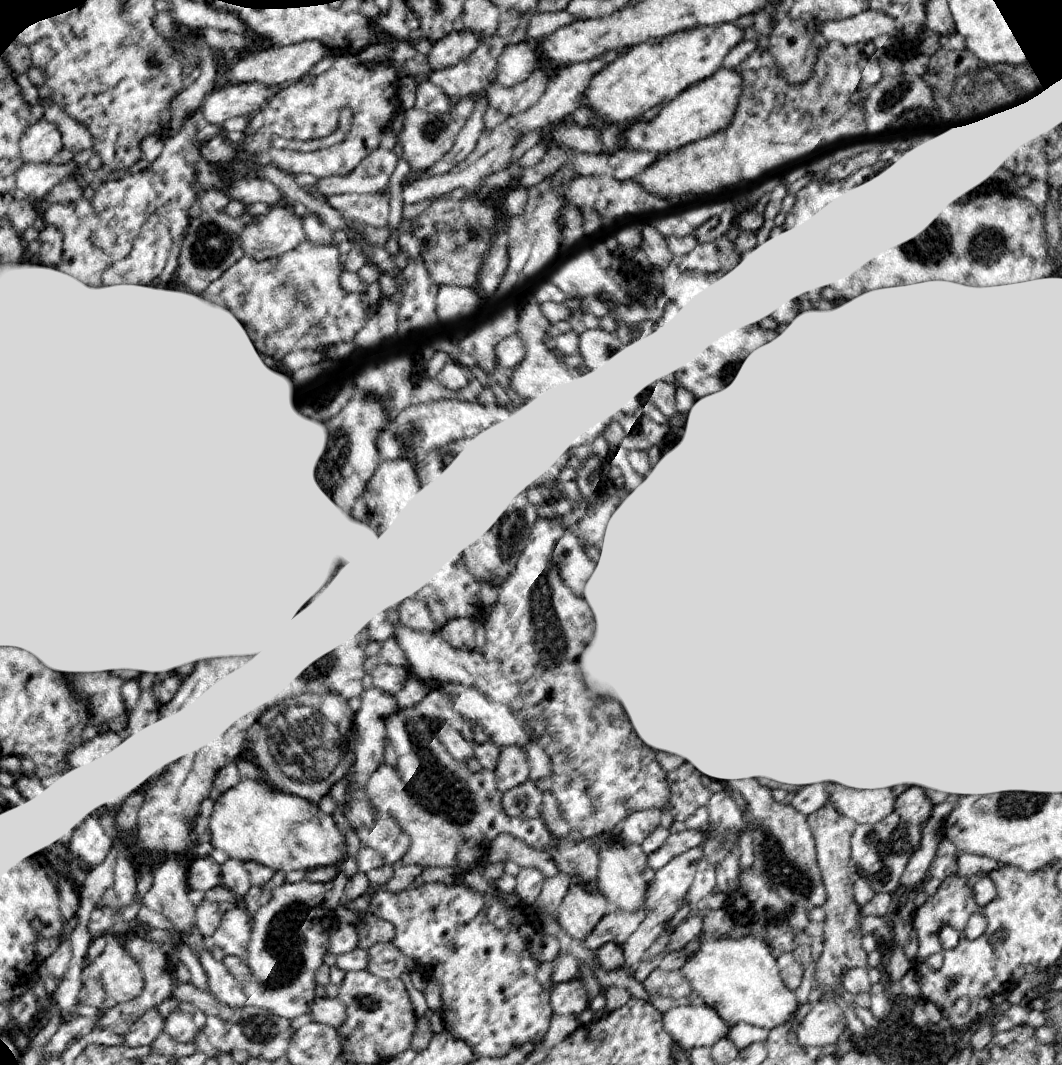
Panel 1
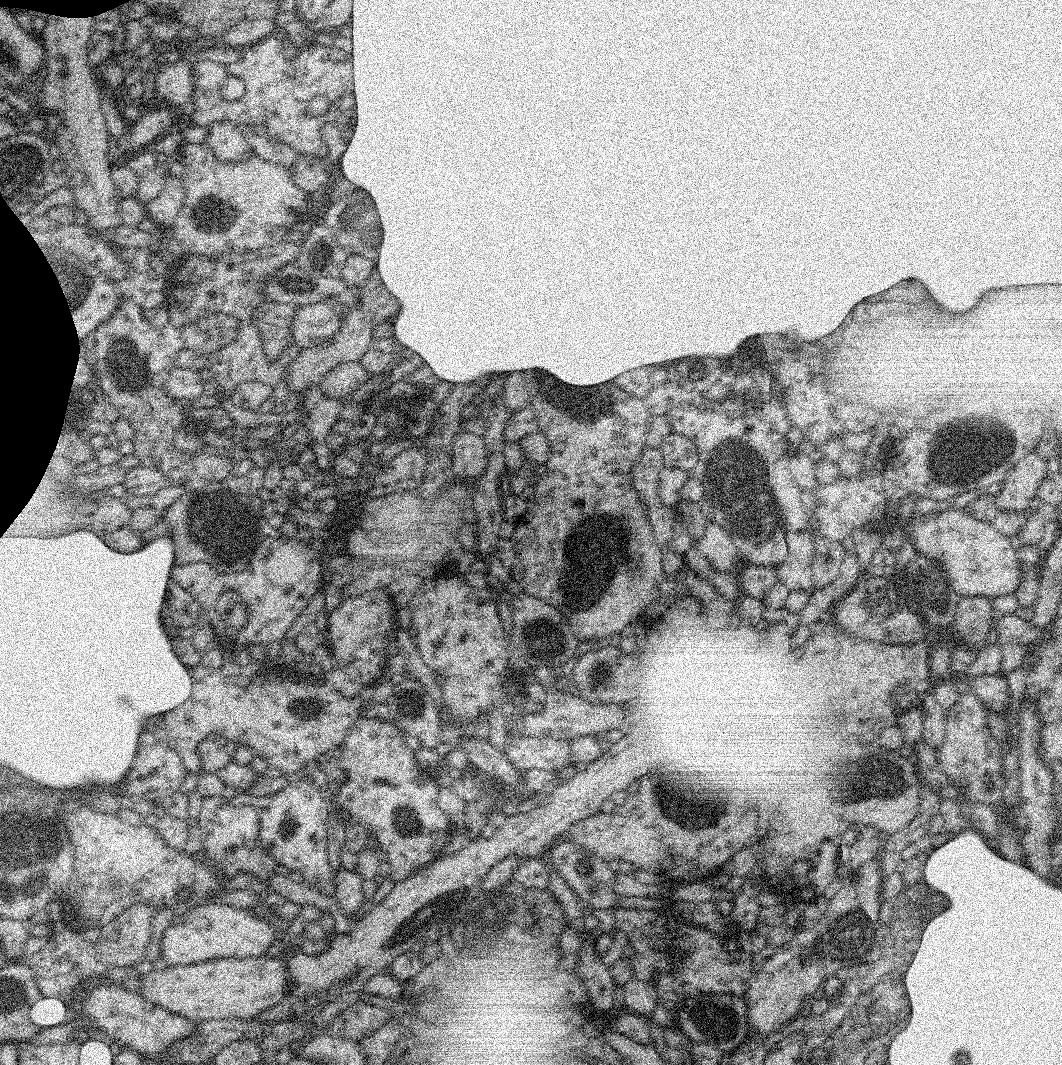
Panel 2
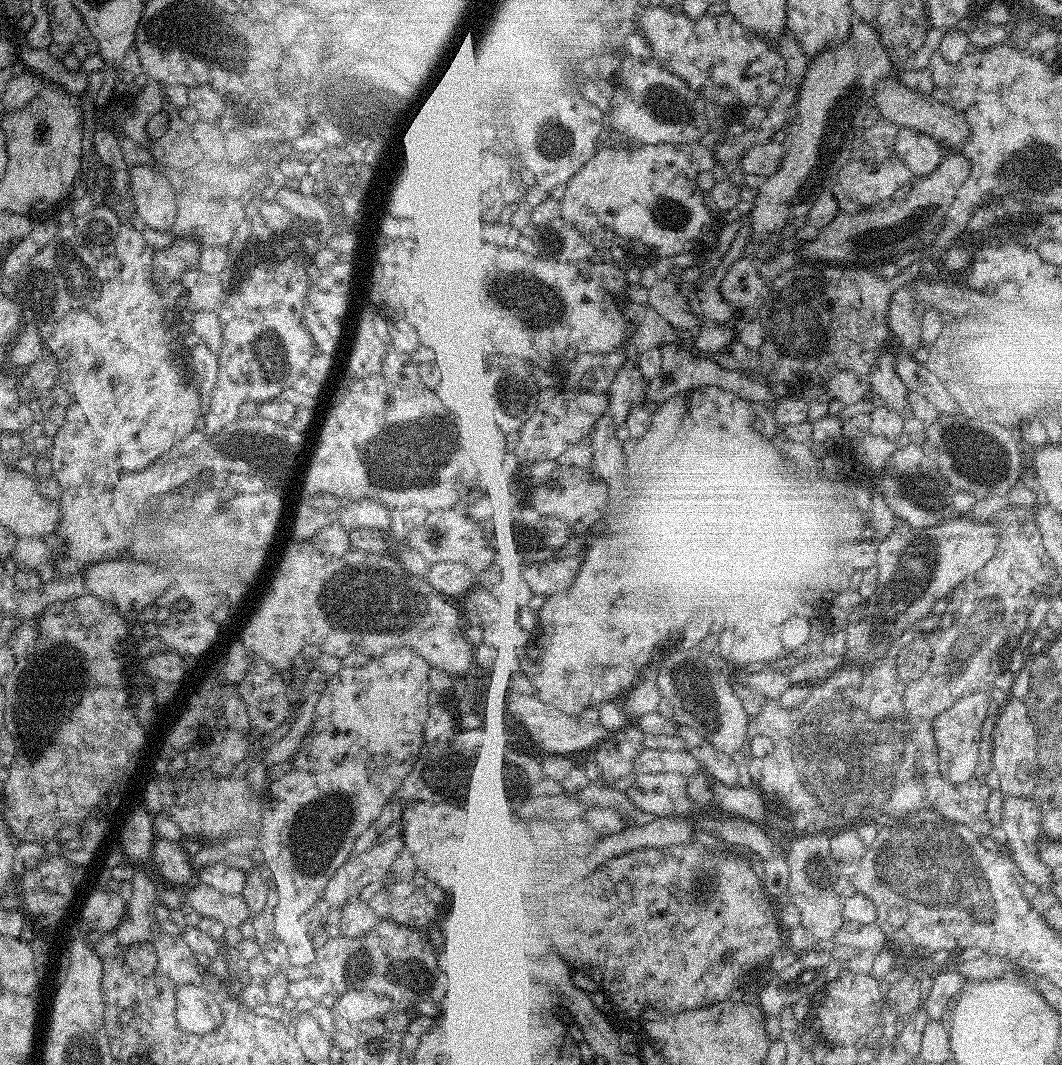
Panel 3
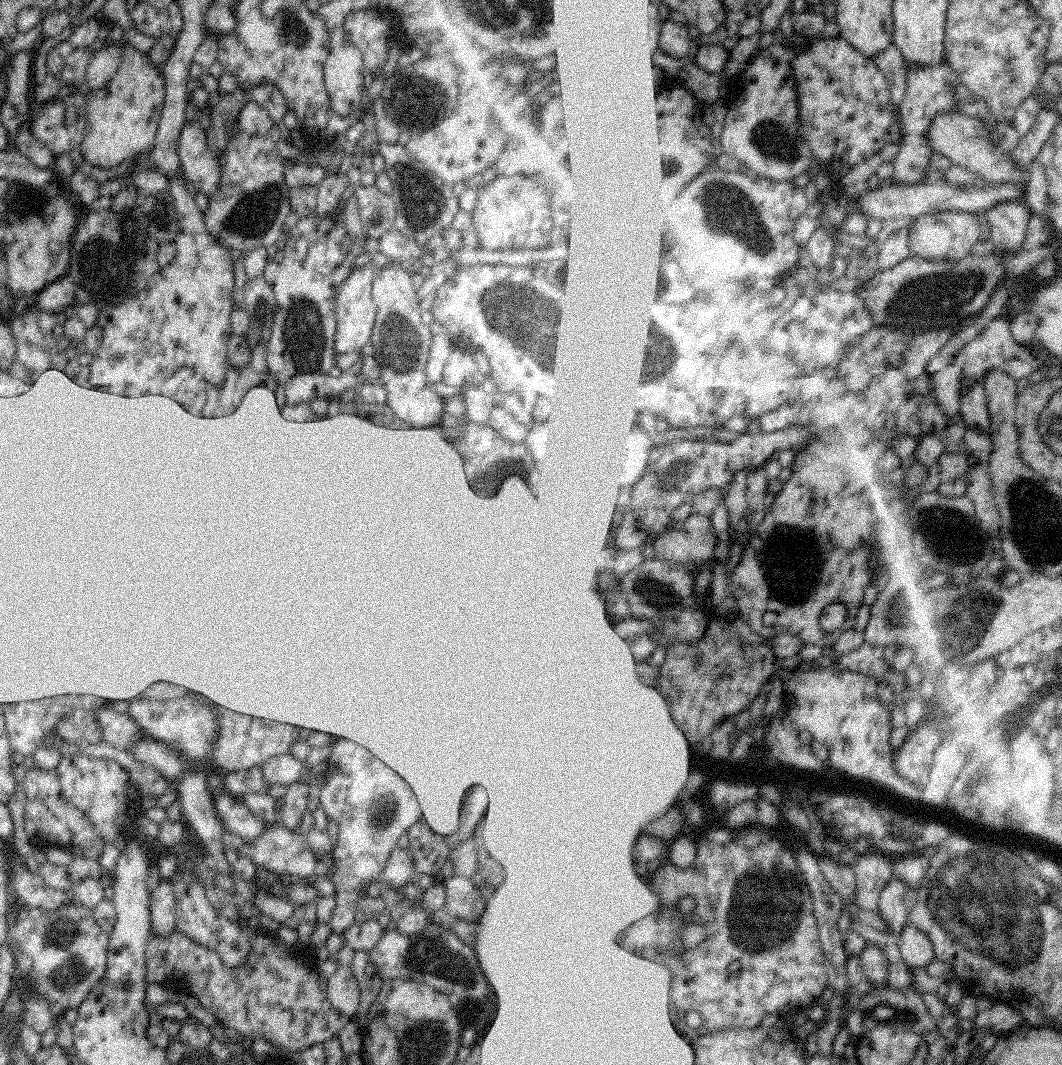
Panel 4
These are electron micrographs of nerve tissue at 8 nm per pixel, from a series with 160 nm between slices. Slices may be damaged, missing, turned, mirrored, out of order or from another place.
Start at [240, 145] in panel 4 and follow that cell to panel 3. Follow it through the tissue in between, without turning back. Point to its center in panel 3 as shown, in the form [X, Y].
[206, 212]

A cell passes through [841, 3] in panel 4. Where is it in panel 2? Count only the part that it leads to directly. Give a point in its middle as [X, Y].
[211, 932]

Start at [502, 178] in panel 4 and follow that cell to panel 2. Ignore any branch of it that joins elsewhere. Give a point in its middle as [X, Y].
[360, 629]

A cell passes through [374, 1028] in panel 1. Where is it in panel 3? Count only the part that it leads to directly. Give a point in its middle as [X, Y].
[208, 807]

